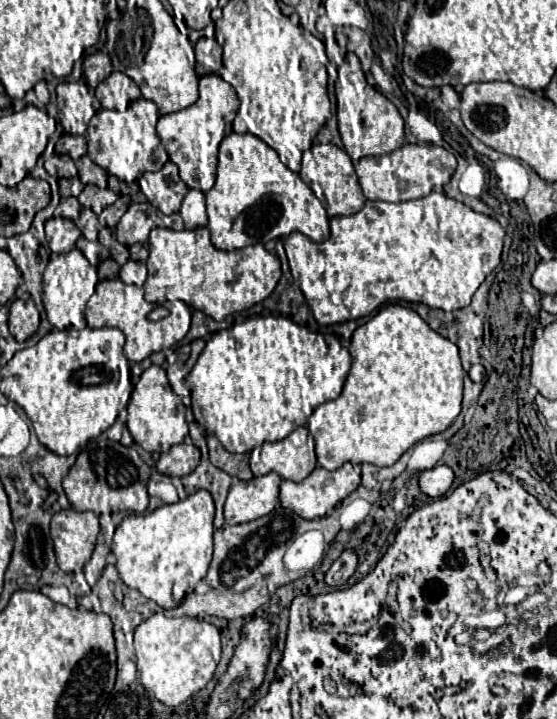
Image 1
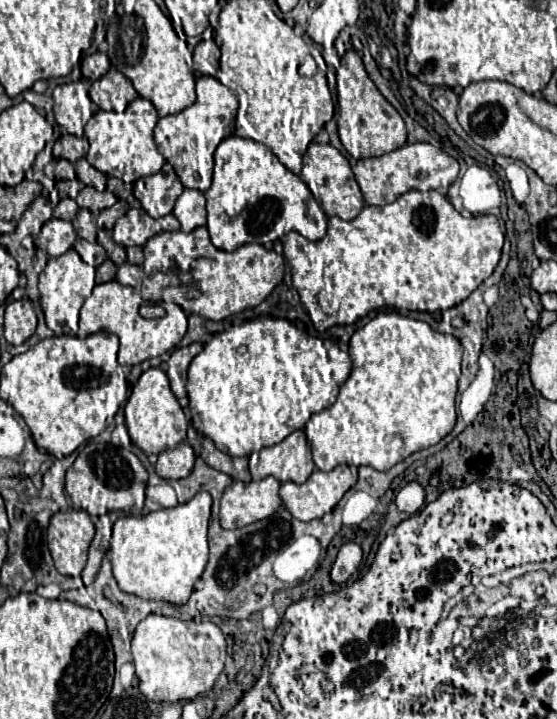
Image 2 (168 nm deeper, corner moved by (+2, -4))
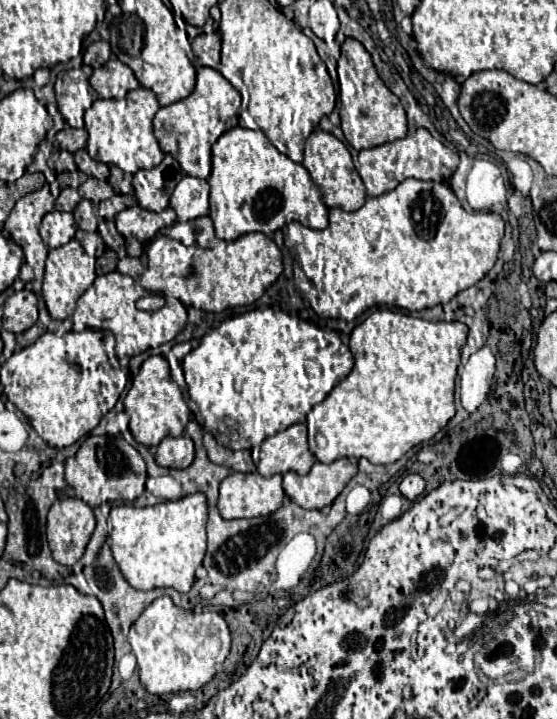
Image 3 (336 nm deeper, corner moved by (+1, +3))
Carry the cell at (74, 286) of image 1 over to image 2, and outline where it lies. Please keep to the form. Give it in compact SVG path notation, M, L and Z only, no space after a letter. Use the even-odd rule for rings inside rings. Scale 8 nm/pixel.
M70 249L60 257L50 257L46 269L40 273L40 306L46 315L46 325L54 335L76 335L78 313L86 297L94 289L96 268L82 261L82 257Z

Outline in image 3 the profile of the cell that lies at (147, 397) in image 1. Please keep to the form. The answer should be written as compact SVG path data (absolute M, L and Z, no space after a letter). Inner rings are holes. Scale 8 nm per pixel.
M149 356L138 374L132 378L131 390L125 396L125 412L129 414L129 430L133 438L143 446L157 446L165 436L181 436L189 422L189 406L175 386L175 380L169 374L167 360L163 356Z

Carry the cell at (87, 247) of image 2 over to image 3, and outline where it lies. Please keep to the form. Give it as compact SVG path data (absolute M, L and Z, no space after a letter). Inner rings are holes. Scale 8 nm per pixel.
M79 230L79 232L75 234L75 238L79 240L79 244L83 246L83 250L85 250L89 256L98 258L106 249L102 237L99 236L97 232L89 234L89 232L85 232L85 230Z

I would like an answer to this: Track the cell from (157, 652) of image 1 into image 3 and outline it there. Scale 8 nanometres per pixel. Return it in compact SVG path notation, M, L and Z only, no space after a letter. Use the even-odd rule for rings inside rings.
M161 596L151 602L131 626L129 644L137 659L141 684L151 694L193 692L217 674L229 654L231 636L227 622L215 610L195 614L193 610L175 606L169 596Z

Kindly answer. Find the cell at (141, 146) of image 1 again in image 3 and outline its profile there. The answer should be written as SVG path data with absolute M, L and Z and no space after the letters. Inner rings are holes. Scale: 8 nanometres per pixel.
M137 88L123 100L95 100L91 108L85 110L85 128L89 132L87 152L97 162L115 164L123 172L135 174L141 168L155 168L163 160L163 152L153 136L153 116L159 110L157 96L147 88Z

